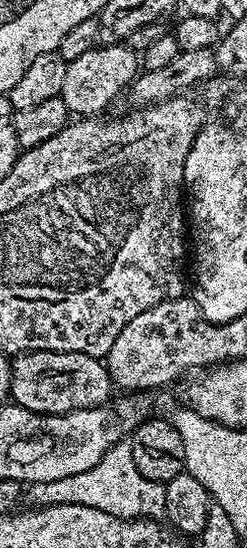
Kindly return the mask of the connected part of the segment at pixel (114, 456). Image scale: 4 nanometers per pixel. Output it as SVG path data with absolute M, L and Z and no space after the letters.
M127 437L122 439L97 462L92 469L60 481L38 482L31 484L30 495L38 507L51 507L52 504L84 504L89 508L100 509L121 519L157 519L166 515L165 484L144 477L136 469L132 456L132 443Z

